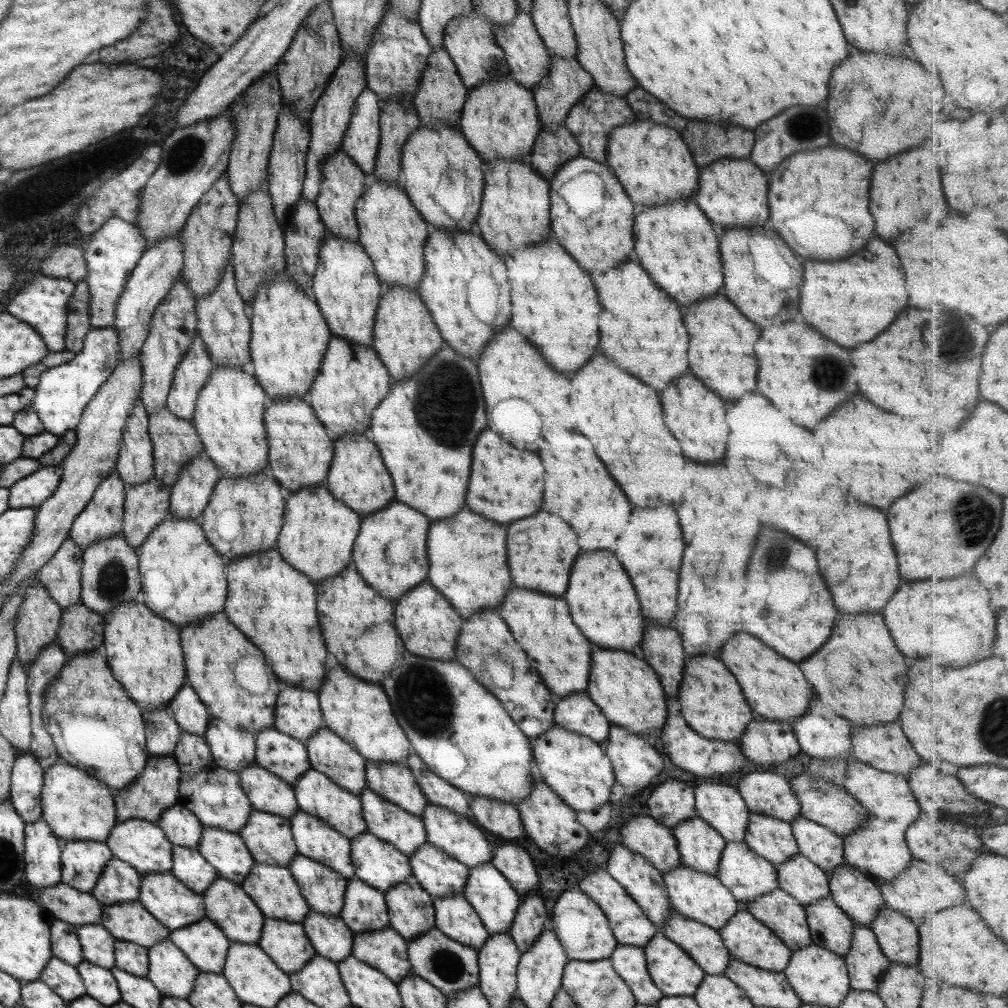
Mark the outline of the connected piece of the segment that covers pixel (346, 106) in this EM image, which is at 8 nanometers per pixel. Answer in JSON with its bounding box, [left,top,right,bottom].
[300,52,366,204]

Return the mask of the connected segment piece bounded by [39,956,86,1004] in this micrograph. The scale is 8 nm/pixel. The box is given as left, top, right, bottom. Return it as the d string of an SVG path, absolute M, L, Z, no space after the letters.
M53 956L43 967L39 980L44 982L66 1004L86 994L76 967L65 964Z

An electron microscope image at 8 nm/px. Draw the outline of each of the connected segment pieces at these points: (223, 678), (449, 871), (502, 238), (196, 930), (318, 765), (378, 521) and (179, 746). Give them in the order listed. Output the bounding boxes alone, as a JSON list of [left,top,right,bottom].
[[179,613,282,734],[407,842,469,898],[475,160,552,256],[168,919,230,972],[305,726,366,797],[351,500,428,602],[171,731,212,776]]

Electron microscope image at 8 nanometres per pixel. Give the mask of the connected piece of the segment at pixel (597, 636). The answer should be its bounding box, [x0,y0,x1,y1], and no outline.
[566,550,645,654]

